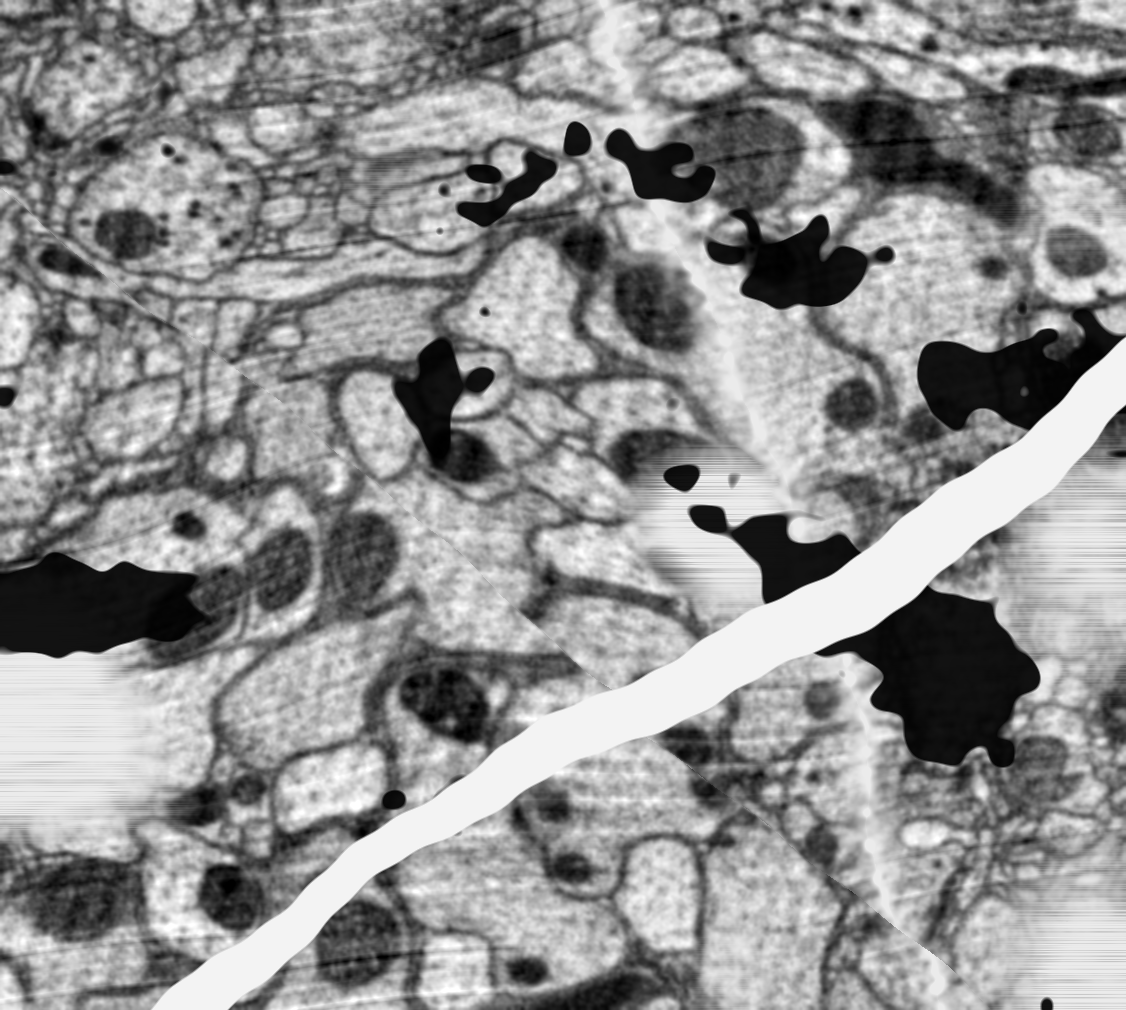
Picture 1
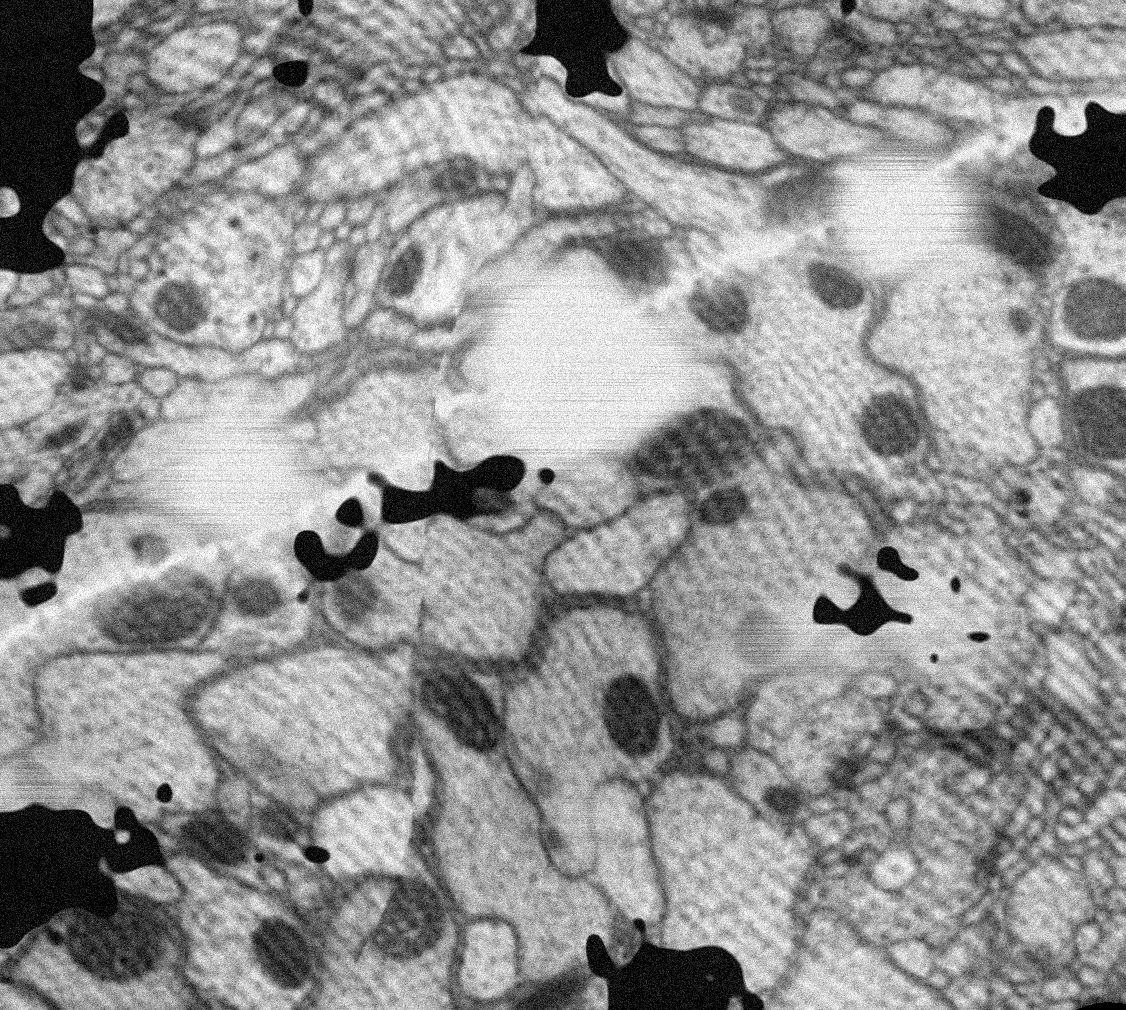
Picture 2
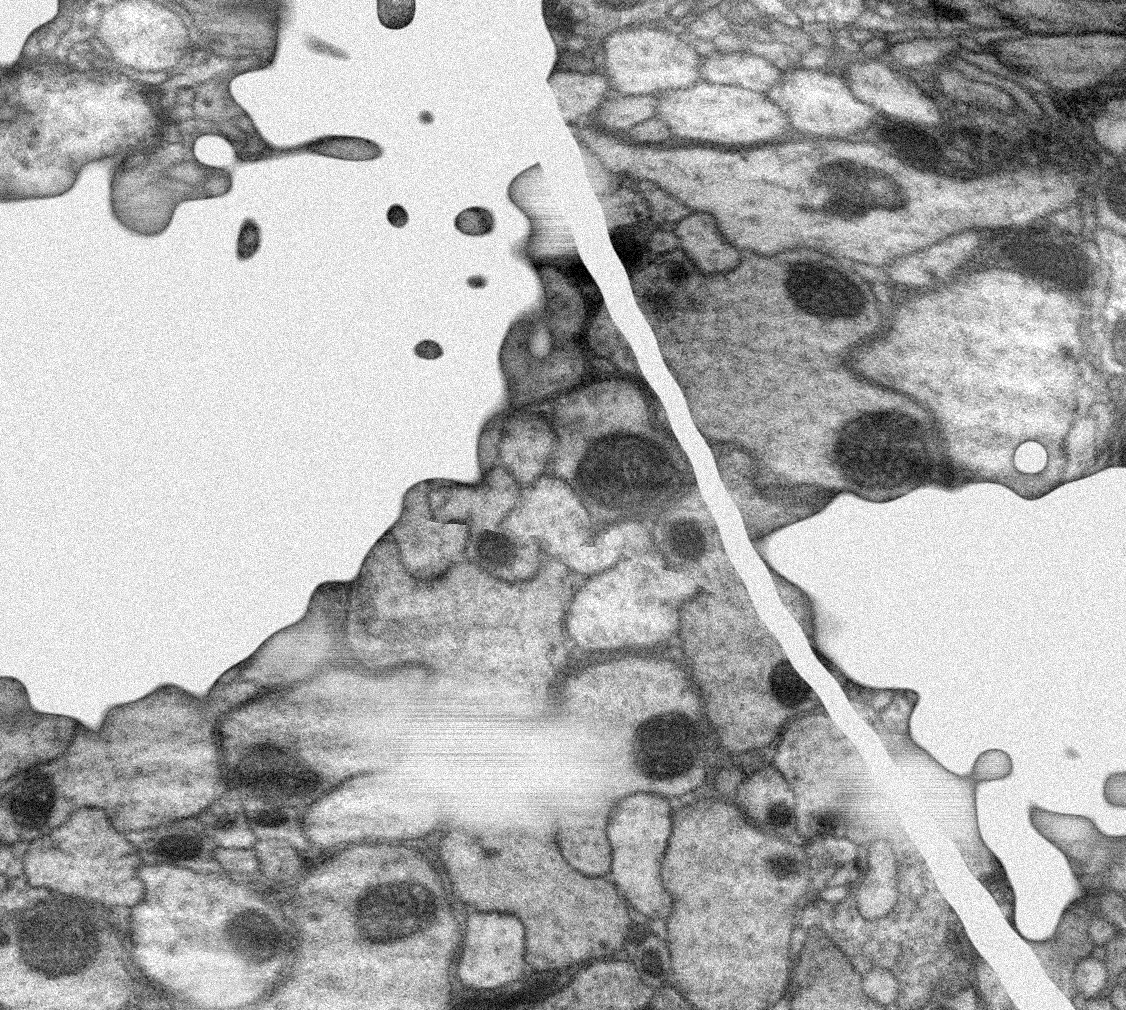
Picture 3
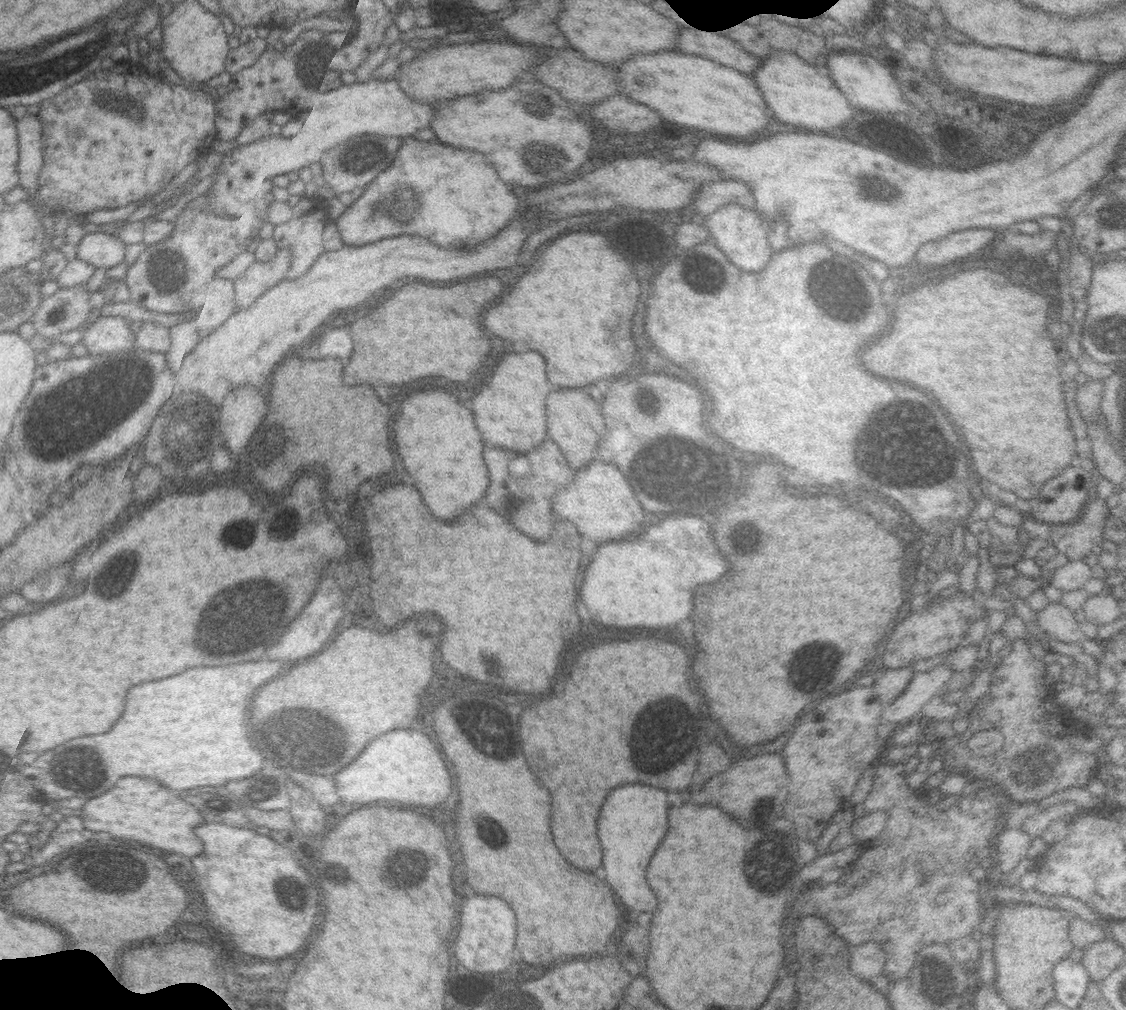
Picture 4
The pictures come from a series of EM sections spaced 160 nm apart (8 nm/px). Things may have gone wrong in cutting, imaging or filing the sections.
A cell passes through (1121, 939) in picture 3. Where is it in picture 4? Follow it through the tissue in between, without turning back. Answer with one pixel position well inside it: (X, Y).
(1098, 959)

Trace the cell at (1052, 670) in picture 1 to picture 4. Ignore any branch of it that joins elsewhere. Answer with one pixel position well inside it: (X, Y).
(1070, 578)

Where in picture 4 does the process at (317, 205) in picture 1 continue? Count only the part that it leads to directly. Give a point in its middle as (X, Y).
(304, 233)

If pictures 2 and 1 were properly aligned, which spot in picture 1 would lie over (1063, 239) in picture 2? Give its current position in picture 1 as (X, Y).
(1033, 193)

